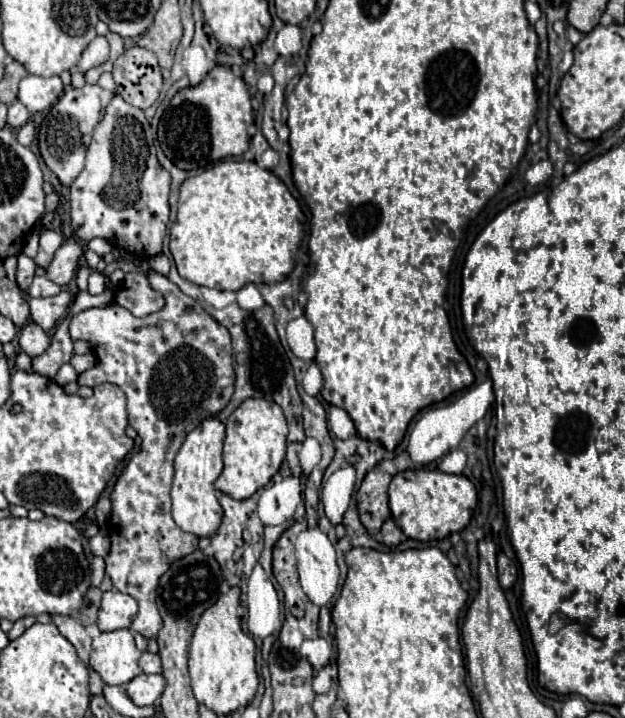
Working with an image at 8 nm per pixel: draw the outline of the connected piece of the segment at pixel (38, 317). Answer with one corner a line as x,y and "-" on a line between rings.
62,290
58,296
52,296
52,298
28,298
28,304
30,304
30,312
32,312
32,320
46,332
50,332
56,322
60,318
66,316
66,310
70,308
70,302
72,302
72,296
68,290

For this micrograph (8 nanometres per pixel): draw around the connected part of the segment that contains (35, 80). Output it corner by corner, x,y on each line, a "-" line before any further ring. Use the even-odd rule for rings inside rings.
26,76
20,80
18,100
28,108
28,112
40,112
58,102
62,96
62,80
58,76

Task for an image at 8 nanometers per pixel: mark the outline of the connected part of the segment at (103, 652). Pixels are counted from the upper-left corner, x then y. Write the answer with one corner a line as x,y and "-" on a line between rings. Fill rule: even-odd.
128,628
102,632
92,642
90,666
100,672
106,684
128,684
142,670
138,666
142,652
134,644
134,634

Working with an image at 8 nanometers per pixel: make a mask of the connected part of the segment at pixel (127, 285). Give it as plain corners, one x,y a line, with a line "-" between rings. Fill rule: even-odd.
128,272
124,284
116,292
116,302
130,310
134,316
148,316
164,308
162,296
154,292
142,272

